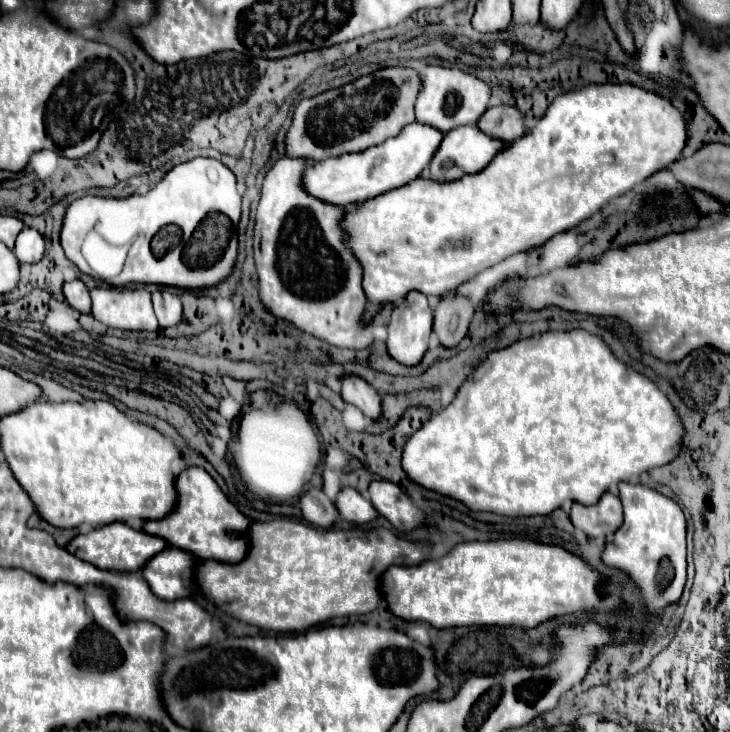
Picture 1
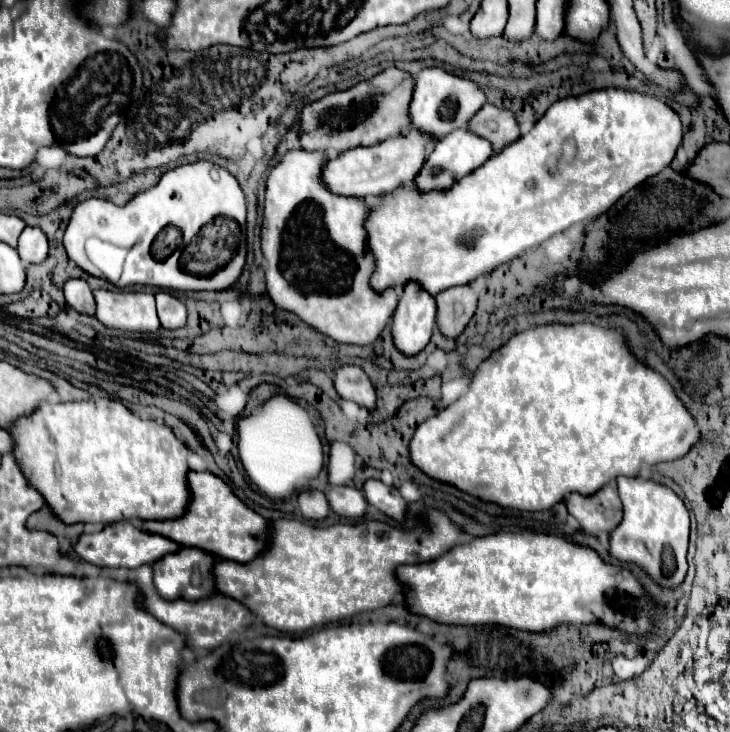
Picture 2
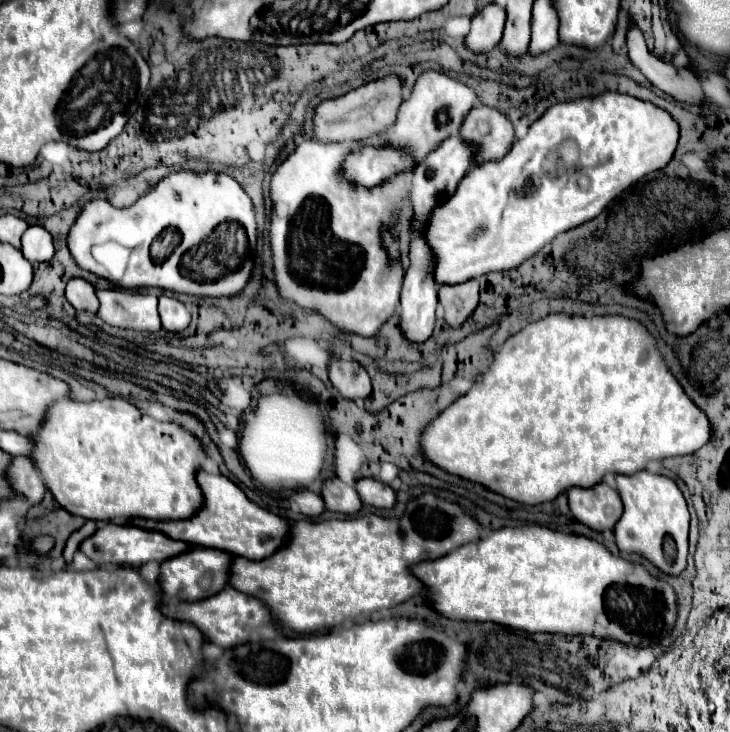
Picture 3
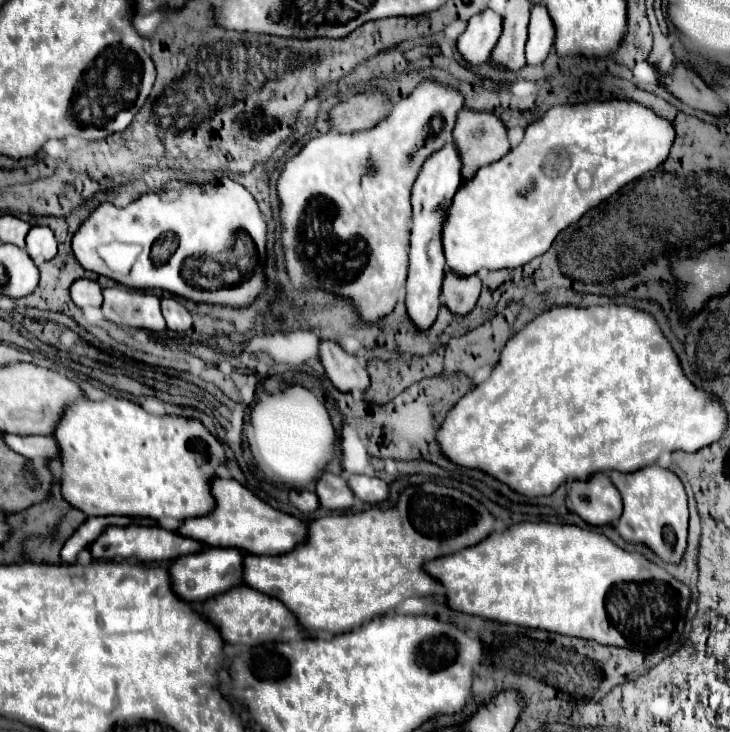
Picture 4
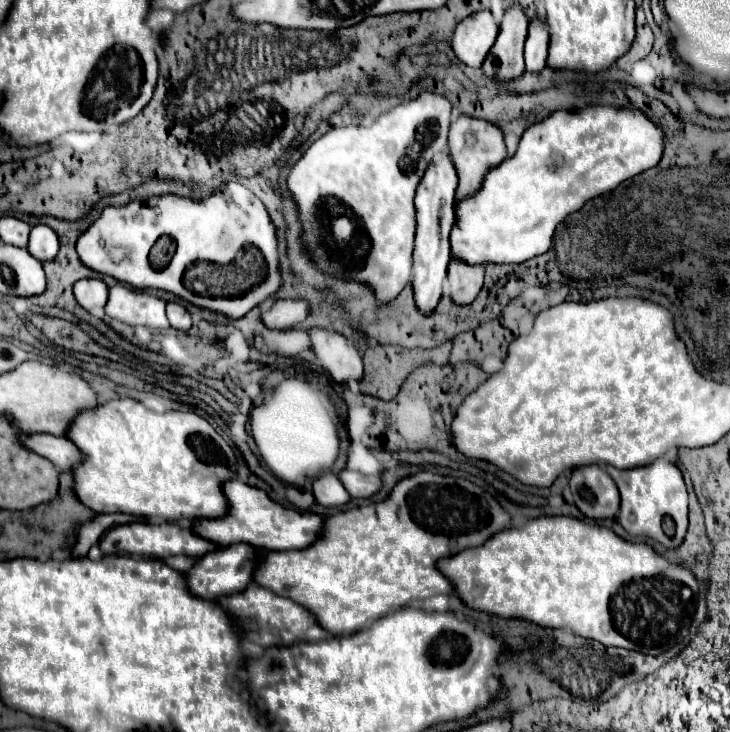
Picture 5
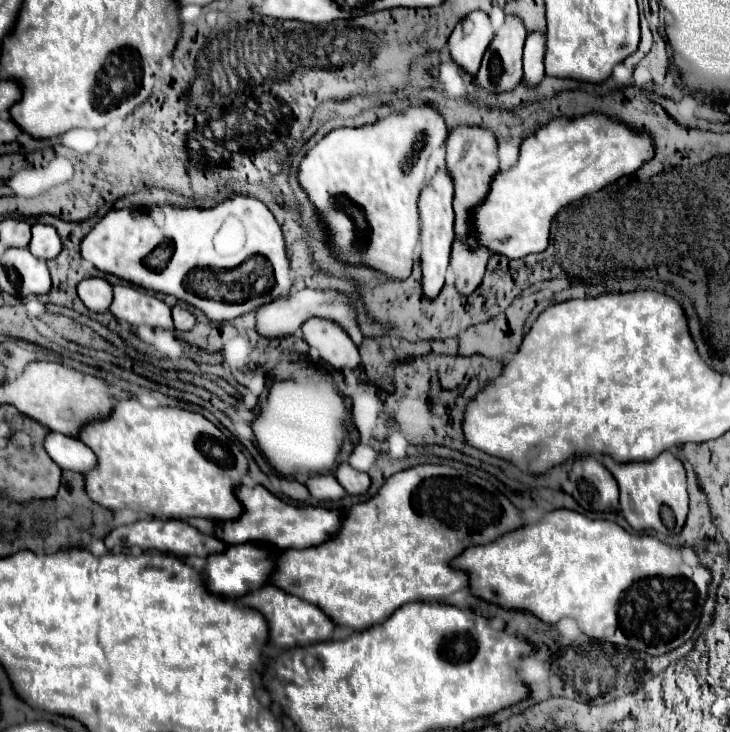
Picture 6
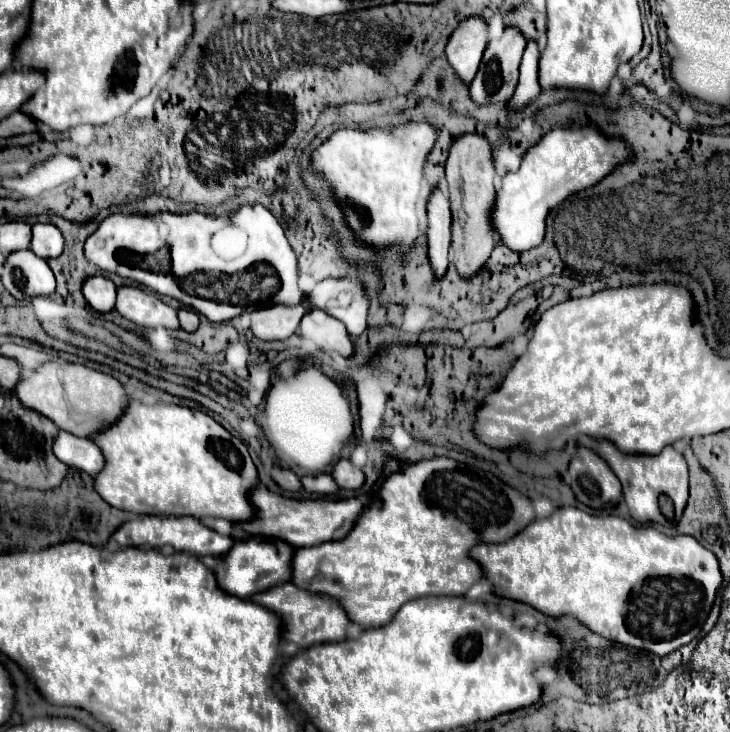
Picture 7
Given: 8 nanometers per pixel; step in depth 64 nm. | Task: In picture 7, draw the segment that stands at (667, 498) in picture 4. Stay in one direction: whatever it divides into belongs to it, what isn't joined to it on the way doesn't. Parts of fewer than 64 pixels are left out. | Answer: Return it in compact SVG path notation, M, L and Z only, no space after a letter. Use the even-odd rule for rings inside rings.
M590 436L582 438L580 442L588 448L592 448L594 452L598 452L608 462L608 466L616 472L616 476L618 476L618 480L622 482L622 488L624 488L624 502L626 502L626 506L630 510L630 516L634 520L664 524L666 518L662 516L660 506L658 506L658 496L660 494L668 494L672 498L676 518L680 518L680 514L686 506L686 500L688 500L688 464L686 464L684 454L676 452L672 446L666 446L656 456L626 454L626 452L620 452L620 448L616 448L616 444L612 444L610 440L596 442ZM590 444L594 444L594 446L590 446Z

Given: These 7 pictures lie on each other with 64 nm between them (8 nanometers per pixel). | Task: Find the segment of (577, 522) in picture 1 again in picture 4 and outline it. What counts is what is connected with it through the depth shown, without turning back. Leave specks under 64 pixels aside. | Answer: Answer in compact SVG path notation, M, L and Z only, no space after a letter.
M590 474L586 480L572 480L568 486L568 496L572 500L572 510L592 526L612 524L620 518L622 498L606 474Z

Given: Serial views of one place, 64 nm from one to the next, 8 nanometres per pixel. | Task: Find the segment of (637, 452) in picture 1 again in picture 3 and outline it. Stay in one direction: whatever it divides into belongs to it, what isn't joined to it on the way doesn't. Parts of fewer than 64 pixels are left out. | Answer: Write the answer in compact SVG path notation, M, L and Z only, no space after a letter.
M560 312L560 314L548 314L542 320L530 322L518 334L510 336L496 350L492 366L484 372L484 380L474 384L468 390L468 396L464 394L462 398L458 398L436 420L430 422L430 426L426 428L426 432L422 436L422 450L424 450L428 460L432 460L434 464L438 464L440 468L444 468L452 474L476 480L476 482L488 486L490 490L496 490L496 492L500 492L512 500L526 502L526 504L540 504L540 502L554 500L560 492L564 492L570 486L590 488L590 486L598 484L606 472L636 474L636 472L644 470L648 462L658 460L662 456L668 458L668 456L692 454L698 448L702 448L706 444L706 440L710 440L710 438L712 438L710 418L682 390L676 376L670 372L666 358L660 354L660 350L656 346L656 338L648 332L648 328L644 324L640 324L634 318L620 316L620 314L614 314L614 316L580 316L580 314Z

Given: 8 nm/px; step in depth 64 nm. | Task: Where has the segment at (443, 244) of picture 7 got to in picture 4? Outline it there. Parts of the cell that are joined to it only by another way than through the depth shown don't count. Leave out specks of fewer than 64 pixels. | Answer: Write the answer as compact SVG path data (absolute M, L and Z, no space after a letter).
M446 144L442 150L432 154L412 188L412 236L410 236L410 268L408 268L408 288L406 288L406 306L408 314L418 328L428 328L436 320L440 308L440 292L446 270L446 256L442 246L442 228L448 218L448 208L454 194L462 184L460 176L460 158L454 144Z

